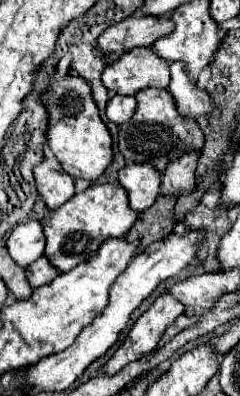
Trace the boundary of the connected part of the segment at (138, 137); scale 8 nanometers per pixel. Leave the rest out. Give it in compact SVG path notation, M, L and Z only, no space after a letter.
M143 89L135 95L137 99L137 109L135 109L135 115L131 117L131 121L119 125L119 153L125 157L125 161L129 163L151 163L155 165L157 171L165 171L165 167L179 159L183 155L183 151L201 151L203 149L203 131L199 129L197 121L191 119L191 117L183 117L177 107L175 107L175 99L173 95L167 91L167 89Z

